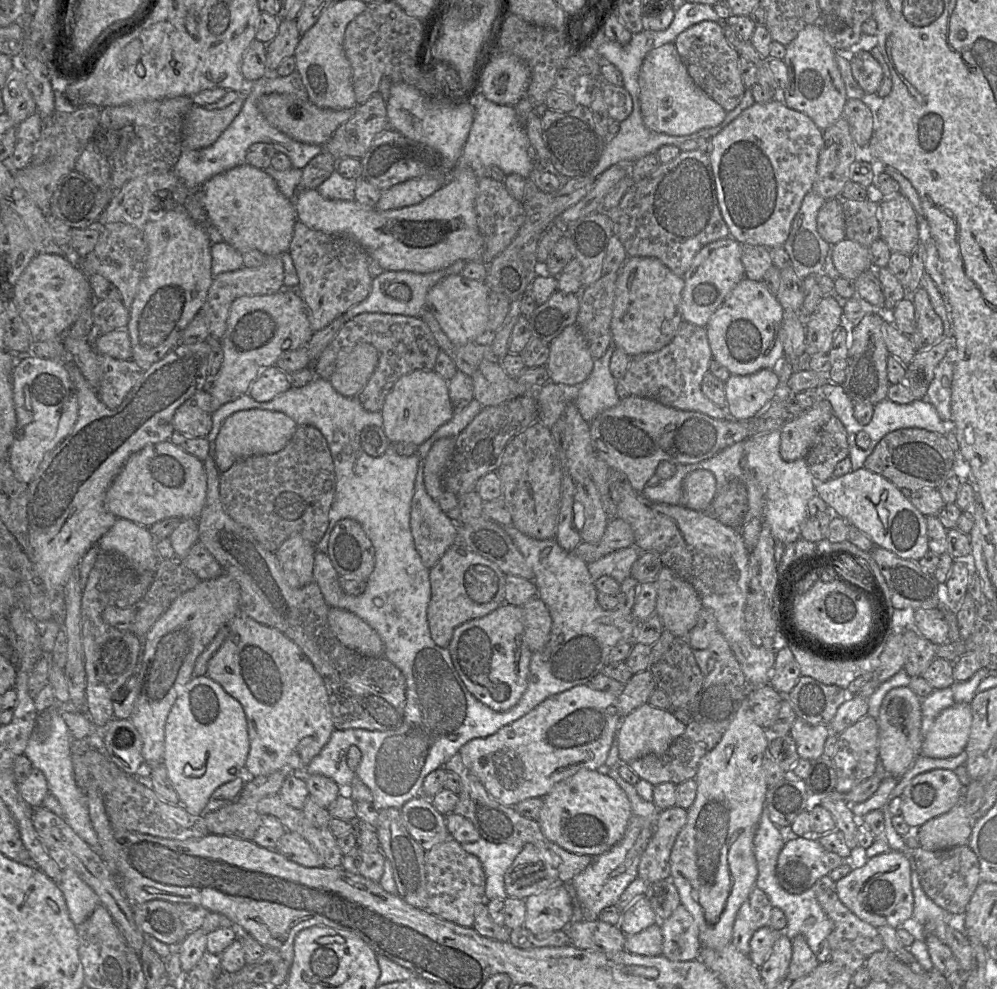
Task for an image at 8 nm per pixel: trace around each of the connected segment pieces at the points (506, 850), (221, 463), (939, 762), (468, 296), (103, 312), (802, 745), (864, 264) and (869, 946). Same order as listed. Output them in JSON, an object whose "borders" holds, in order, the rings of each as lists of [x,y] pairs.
{"borders":[[[[481,837],[476,842],[461,845],[466,852],[476,856],[482,864],[486,878],[486,902],[493,899],[507,899],[504,876],[525,844],[494,844]]],[[[260,409],[239,411],[228,417],[221,426],[214,445],[216,467],[223,473],[240,459],[277,453],[285,448],[297,428],[298,425],[282,412]]],[[[965,750],[956,756],[948,758],[932,758],[919,755],[913,765],[898,780],[889,795],[889,801],[894,797],[900,796],[915,776],[933,769],[949,769],[954,771],[959,765],[965,764],[967,759],[968,754]]],[[[461,274],[450,275],[437,282],[427,293],[425,308],[429,310],[446,336],[455,344],[464,345],[487,331],[489,289],[484,281],[471,280]]],[[[94,300],[92,316],[93,327],[87,338],[90,342],[97,335],[126,328],[130,311],[124,306],[122,300]]],[[[798,717],[790,730],[799,757],[809,761],[824,755],[824,744],[830,734],[828,725],[810,724]]],[[[844,238],[831,247],[832,260],[839,275],[855,280],[862,272],[875,269],[869,247]]],[[[828,875],[820,878],[812,888],[816,898],[833,923],[833,929],[827,937],[830,948],[830,960],[855,972],[865,966],[868,958],[877,951],[885,949],[884,942],[876,927],[863,921],[845,906],[837,894],[836,882]]]]}

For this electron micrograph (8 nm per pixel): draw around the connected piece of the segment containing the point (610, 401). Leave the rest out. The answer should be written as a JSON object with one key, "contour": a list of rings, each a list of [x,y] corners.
{"contour":[[[611,344],[602,357],[594,360],[593,369],[584,382],[582,382],[579,386],[570,386],[576,387],[576,389],[572,390],[571,400],[575,402],[580,414],[589,424],[598,414],[608,408],[616,406],[620,402],[620,398],[616,393],[617,380],[614,378],[610,371],[610,359],[613,354],[614,348],[615,346]]]}

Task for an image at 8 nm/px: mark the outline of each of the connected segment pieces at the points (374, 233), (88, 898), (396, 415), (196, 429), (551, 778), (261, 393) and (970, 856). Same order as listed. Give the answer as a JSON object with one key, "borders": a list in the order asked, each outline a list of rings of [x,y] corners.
{"borders":[[[[460,157],[447,183],[416,205],[380,211],[356,200],[327,199],[317,189],[307,189],[297,192],[294,206],[297,219],[307,227],[353,238],[384,270],[429,273],[458,260],[481,261],[484,239],[475,210],[477,182]]],[[[72,869],[62,871],[59,887],[64,895],[70,918],[76,926],[82,924],[101,904],[96,892]]],[[[418,369],[402,375],[386,395],[381,413],[383,430],[391,443],[408,442],[419,446],[453,417],[448,381],[434,370]]],[[[204,389],[196,391],[181,404],[173,416],[173,427],[189,437],[206,438],[212,428],[211,396]]],[[[579,685],[549,697],[494,735],[470,740],[458,753],[464,765],[480,780],[494,800],[513,807],[528,798],[544,797],[557,782],[582,768],[601,768],[607,760],[623,718],[618,708],[618,694],[594,690],[589,685]]],[[[274,365],[260,373],[248,394],[257,402],[268,402],[291,387],[288,375]]],[[[969,845],[929,851],[922,847],[911,849],[916,871],[925,893],[938,906],[951,913],[964,913],[980,883],[979,861]]]]}

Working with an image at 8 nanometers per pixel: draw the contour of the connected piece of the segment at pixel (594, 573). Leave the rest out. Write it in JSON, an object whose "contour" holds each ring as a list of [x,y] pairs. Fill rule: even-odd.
{"contour":[[[632,545],[587,564],[587,569],[593,581],[602,576],[609,576],[621,585],[630,576],[632,565],[641,554],[642,552]]]}

